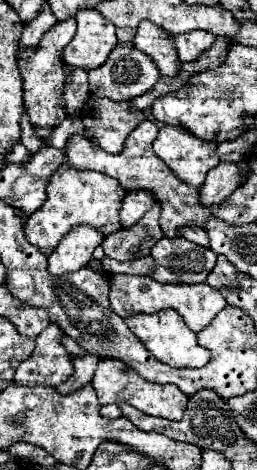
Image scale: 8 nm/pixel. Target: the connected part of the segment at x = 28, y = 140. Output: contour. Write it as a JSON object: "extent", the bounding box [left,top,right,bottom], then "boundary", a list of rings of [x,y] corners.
{"extent":[20,111,44,155],"boundary":[[[24,111],[22,113],[22,121],[20,121],[20,127],[22,127],[22,145],[34,155],[44,143],[40,143],[40,137],[36,135],[36,129],[34,129],[34,125],[30,123],[30,117],[28,117],[28,113]]]}

